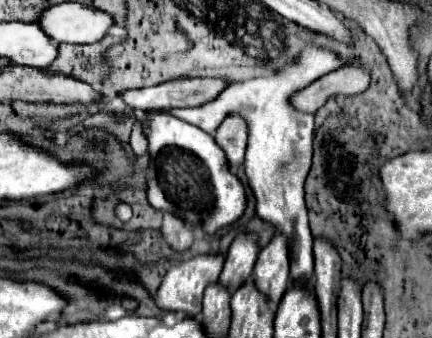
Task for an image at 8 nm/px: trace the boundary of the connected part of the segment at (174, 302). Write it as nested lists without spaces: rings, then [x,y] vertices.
[[[209,254],[209,256],[195,256],[187,262],[171,262],[171,268],[167,270],[157,294],[155,294],[155,304],[161,310],[169,312],[183,312],[185,316],[199,316],[201,314],[201,300],[207,284],[213,284],[219,280],[219,274],[223,270],[223,256],[219,254]]]

